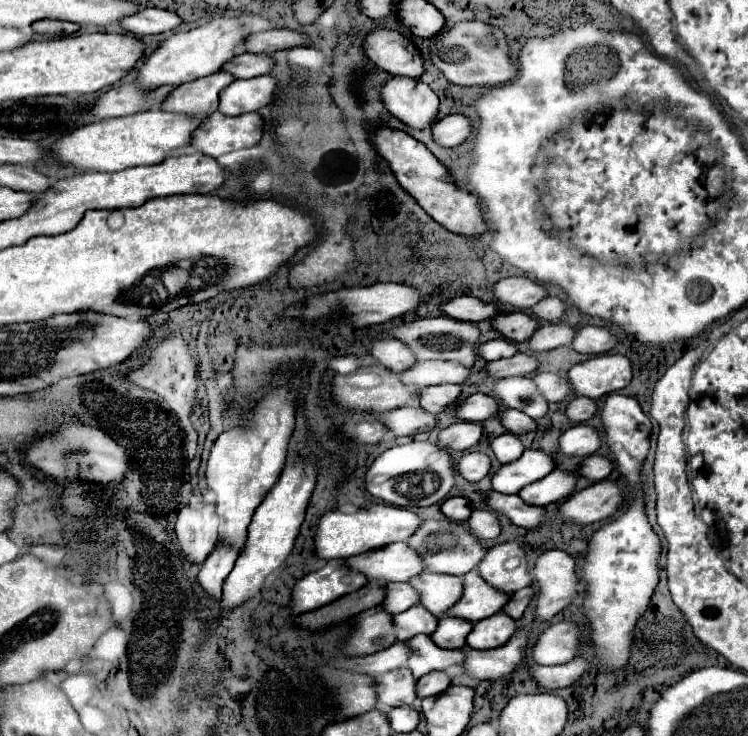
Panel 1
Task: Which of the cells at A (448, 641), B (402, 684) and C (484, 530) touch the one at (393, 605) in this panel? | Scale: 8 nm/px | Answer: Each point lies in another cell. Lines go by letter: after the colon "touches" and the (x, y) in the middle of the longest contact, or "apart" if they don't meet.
A: apart
B: apart
C: apart

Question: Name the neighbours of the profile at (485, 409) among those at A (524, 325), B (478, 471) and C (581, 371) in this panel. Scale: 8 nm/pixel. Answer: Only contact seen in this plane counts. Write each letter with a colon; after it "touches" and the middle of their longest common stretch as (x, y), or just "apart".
A: apart
B: apart
C: apart

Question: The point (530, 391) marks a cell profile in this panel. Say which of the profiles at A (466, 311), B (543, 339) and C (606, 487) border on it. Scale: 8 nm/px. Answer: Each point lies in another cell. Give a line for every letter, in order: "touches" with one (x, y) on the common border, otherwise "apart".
A: apart
B: apart
C: apart

